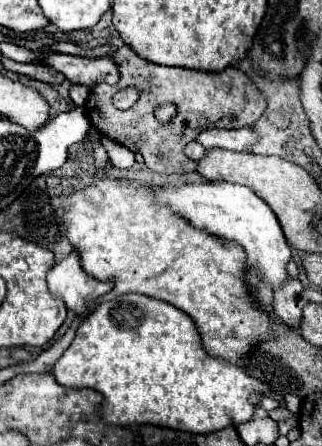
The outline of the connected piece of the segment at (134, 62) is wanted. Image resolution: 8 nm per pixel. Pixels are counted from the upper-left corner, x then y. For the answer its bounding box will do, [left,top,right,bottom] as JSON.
[84,45,266,175]

